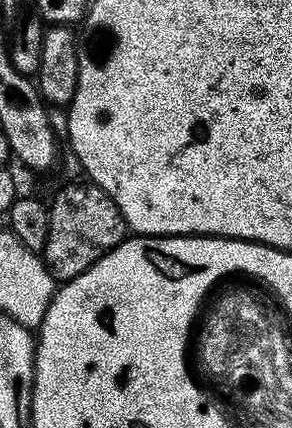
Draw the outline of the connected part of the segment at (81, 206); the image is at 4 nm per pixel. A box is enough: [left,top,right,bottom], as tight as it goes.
[42,180,129,284]

